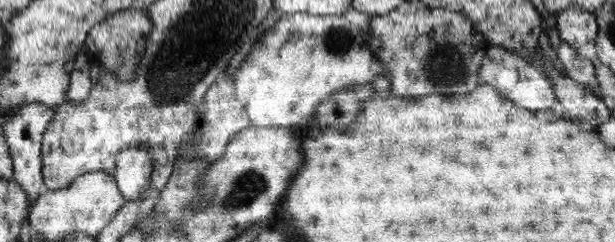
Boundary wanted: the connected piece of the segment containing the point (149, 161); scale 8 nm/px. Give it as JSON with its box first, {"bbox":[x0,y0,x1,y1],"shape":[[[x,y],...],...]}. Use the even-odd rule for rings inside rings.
{"bbox":[114,147,153,202],"shape":[[[128,147],[118,154],[114,177],[124,202],[137,201],[145,195],[152,173],[153,156],[145,148]]]}

